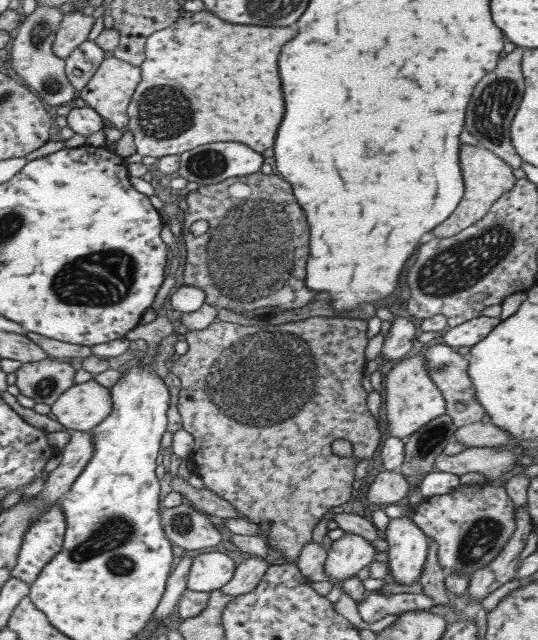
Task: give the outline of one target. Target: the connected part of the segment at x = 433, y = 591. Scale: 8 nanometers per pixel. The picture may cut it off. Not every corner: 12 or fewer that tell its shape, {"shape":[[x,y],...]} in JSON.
{"shape":[[428,540],[417,582],[432,606],[448,604],[436,542]]}

